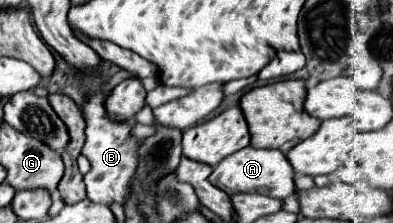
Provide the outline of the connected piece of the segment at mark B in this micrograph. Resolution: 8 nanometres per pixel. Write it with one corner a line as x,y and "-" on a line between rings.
93,93
89,101
81,107
87,123
87,143
83,147
83,155
89,157
91,161
91,171
85,175
85,185
87,185
87,197
95,203
105,203
111,205
113,201
123,203
125,201
125,191
129,189
129,175
133,175
137,167
137,145
139,139
129,139
129,123
113,123
105,115
103,107
103,95

